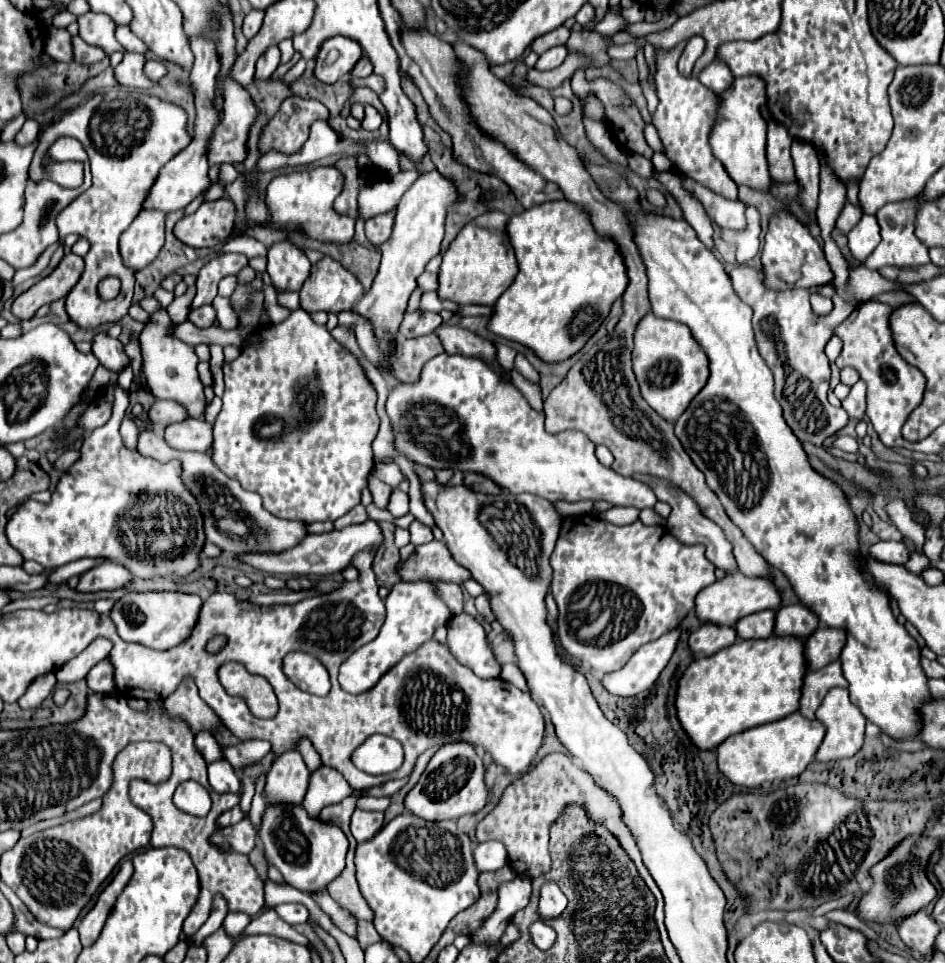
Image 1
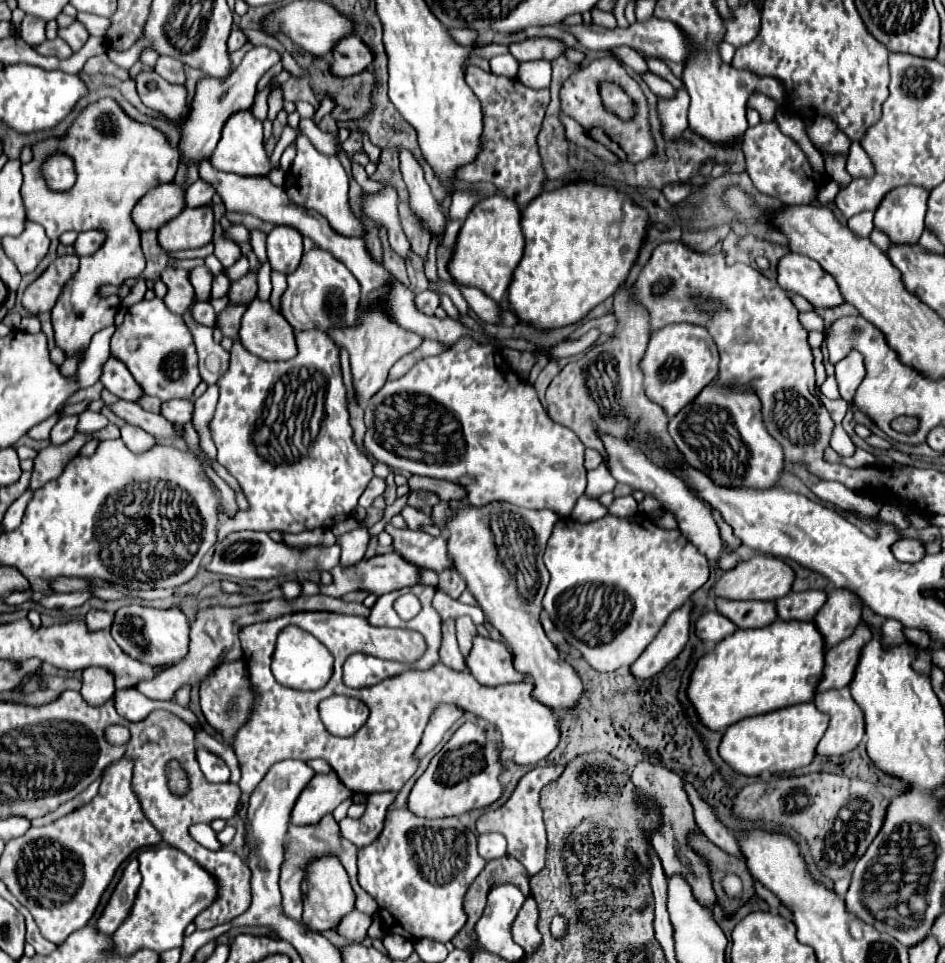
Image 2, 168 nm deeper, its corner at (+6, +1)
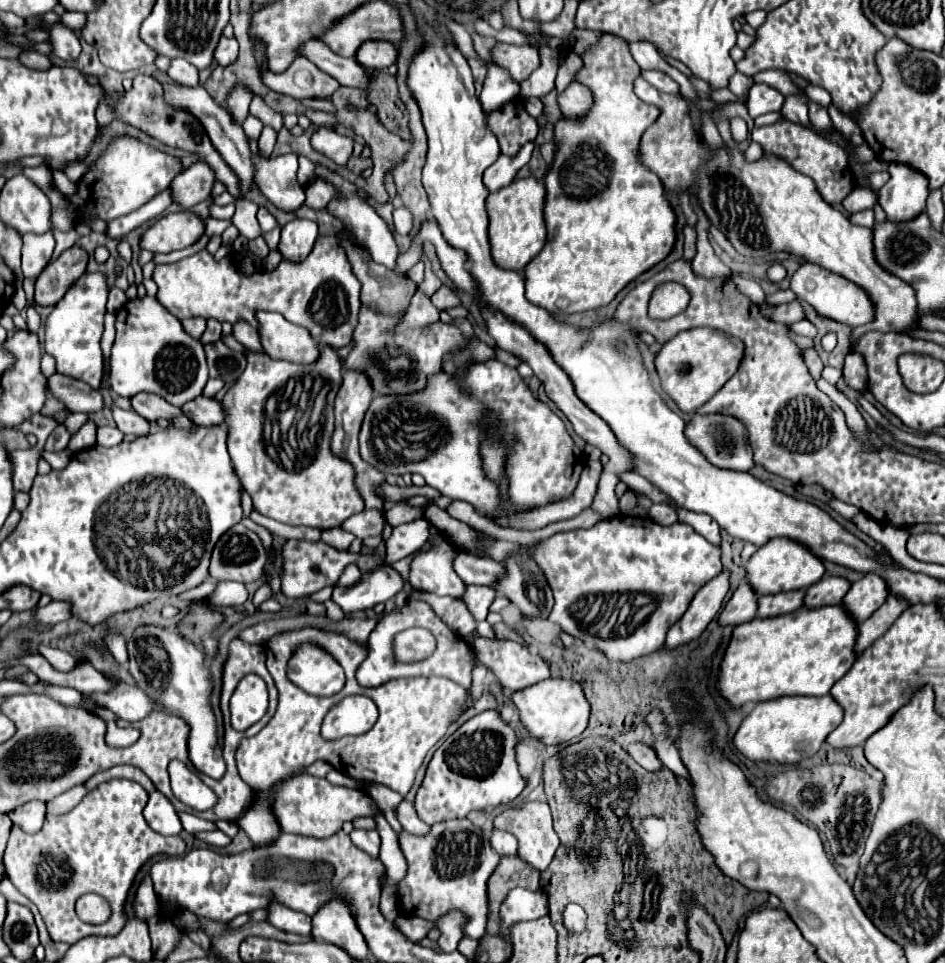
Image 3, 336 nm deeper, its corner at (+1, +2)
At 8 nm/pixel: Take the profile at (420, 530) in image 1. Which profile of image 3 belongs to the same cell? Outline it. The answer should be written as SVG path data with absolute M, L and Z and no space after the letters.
M405 501L393 505L391 509L385 511L385 517L387 517L387 523L391 527L397 527L397 525L403 525L403 523L409 523L413 519L419 519L423 515L423 509L421 507L409 507Z

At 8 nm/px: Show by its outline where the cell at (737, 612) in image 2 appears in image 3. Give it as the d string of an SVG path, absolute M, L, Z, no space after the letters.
M787 591L787 593L777 593L777 595L763 595L759 597L759 617L777 617L785 613L793 613L803 607L803 597L805 591Z

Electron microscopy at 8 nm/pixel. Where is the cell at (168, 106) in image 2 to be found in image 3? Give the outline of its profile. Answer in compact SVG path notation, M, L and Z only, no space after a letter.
M163 85L165 87L165 99L181 109L187 109L189 113L195 113L195 117L199 117L199 121L203 123L203 127L207 129L207 135L213 143L213 147L219 151L219 155L223 157L223 161L227 165L231 165L231 171L237 175L239 179L239 189L241 195L245 197L251 187L253 187L253 175L255 175L255 163L251 157L251 149L249 149L249 141L241 129L241 125L237 125L233 121L233 117L219 105L215 105L215 101L211 101L209 93L199 85L199 87L179 87L179 85Z

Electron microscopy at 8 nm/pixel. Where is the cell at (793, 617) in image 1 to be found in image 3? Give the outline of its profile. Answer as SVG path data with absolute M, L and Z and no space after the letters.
M823 577L815 585L807 589L805 607L823 607L823 605L839 605L849 591L851 583L843 577Z

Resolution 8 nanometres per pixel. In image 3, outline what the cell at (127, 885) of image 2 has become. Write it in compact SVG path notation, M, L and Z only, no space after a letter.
M145 877L145 881L139 885L137 889L137 899L135 899L135 915L143 921L149 921L151 917L155 917L159 913L159 905L157 905L157 895L153 891L151 879Z

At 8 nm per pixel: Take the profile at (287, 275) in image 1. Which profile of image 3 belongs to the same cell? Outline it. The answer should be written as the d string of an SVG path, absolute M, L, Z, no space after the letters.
M293 219L289 221L283 231L281 231L281 241L279 241L279 251L283 259L289 261L303 261L317 239L317 223L309 219Z

